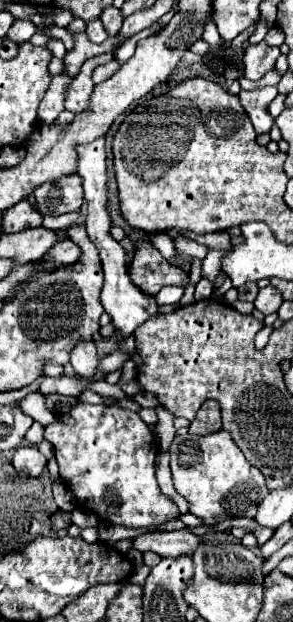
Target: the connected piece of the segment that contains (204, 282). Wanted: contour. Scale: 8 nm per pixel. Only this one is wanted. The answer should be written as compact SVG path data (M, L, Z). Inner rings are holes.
M202 278L202 280L196 284L194 296L196 296L196 300L204 300L204 298L210 298L212 290L214 290L214 284L212 284L208 278Z

